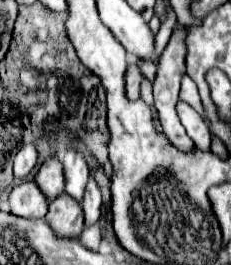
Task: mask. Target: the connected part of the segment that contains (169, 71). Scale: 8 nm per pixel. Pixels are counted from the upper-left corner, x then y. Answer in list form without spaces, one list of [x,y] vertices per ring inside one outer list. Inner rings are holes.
[[[179,25],[161,55],[161,63],[157,65],[157,75],[153,81],[155,107],[159,111],[161,125],[167,139],[171,139],[171,143],[179,147],[179,151],[191,151],[195,147],[175,113],[175,103],[179,101],[179,83],[185,73],[185,55],[185,25]]]

